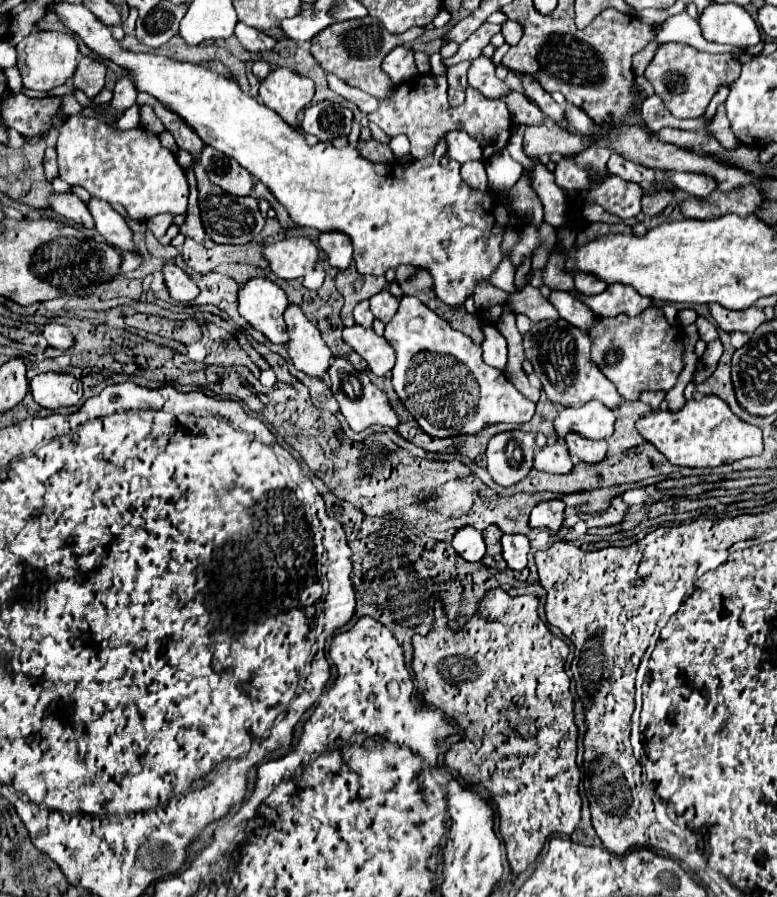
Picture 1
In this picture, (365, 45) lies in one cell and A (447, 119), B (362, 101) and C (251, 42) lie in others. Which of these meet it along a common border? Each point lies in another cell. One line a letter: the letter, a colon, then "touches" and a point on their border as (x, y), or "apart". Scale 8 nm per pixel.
A: touches (387, 95)
B: touches (352, 85)
C: apart

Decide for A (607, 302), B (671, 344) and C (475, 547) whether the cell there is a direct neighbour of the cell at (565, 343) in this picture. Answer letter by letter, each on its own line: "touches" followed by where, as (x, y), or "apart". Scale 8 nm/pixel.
A: apart
B: touches (599, 368)
C: apart

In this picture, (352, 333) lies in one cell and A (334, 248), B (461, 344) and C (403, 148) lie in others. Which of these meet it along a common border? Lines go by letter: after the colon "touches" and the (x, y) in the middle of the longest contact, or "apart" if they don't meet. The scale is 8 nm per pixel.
A: apart
B: touches (394, 353)
C: apart

